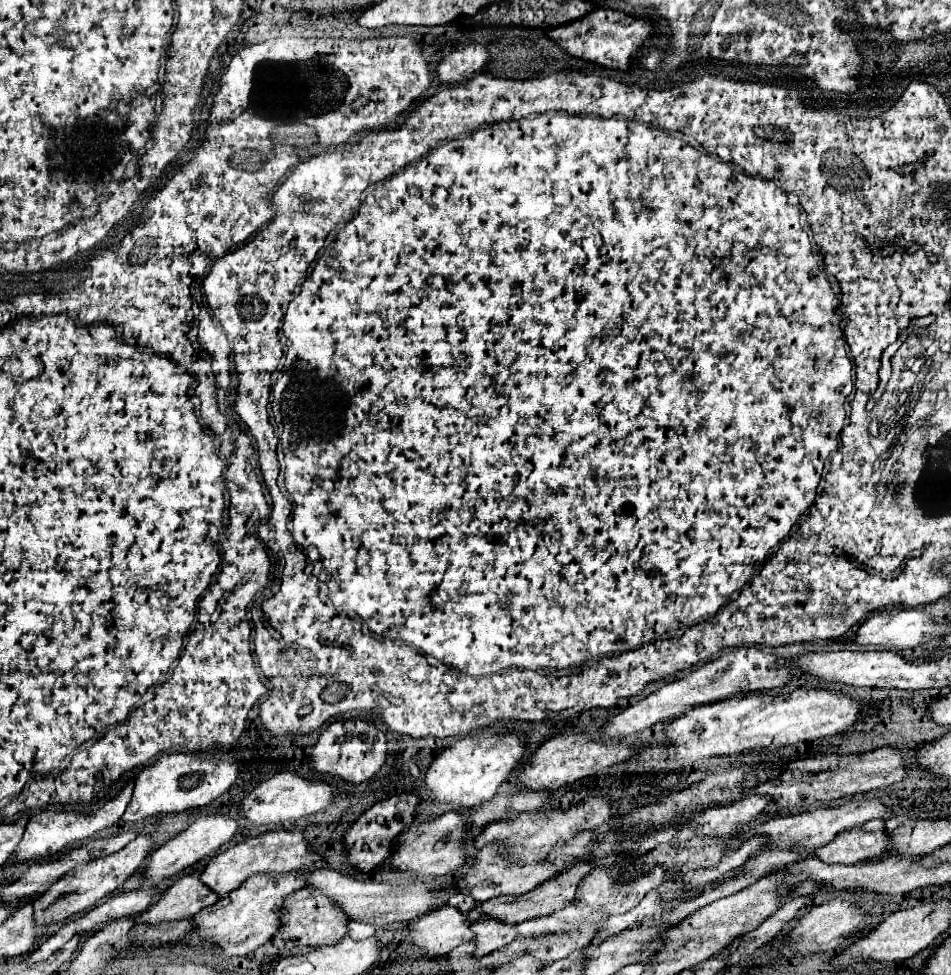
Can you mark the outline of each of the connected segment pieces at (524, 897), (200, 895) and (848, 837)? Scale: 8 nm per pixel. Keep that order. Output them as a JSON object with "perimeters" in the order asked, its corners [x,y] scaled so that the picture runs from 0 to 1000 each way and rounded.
{"perimeters":[[[[610,886],[610,888],[604,888],[599,892],[593,894],[593,898],[585,898],[576,905],[570,905],[566,911],[553,915],[553,917],[547,917],[547,919],[524,919],[524,921],[515,921],[511,925],[503,925],[503,929],[498,933],[494,933],[494,944],[501,944],[505,937],[515,937],[515,939],[522,939],[522,942],[528,942],[532,946],[551,946],[551,944],[562,944],[566,939],[578,939],[587,933],[593,933],[597,929],[597,925],[604,925],[604,919],[606,919],[606,913],[608,913],[608,907],[610,903],[614,903],[614,898],[618,898],[620,894],[620,888],[616,886]]],[[[196,896],[185,903],[154,935],[145,937],[145,946],[164,948],[170,944],[187,944],[208,937],[212,931],[225,927],[229,917],[217,911],[208,896]]],[[[915,841],[902,849],[883,853],[873,866],[860,870],[858,880],[869,886],[898,886],[913,880],[923,880],[936,872],[930,841]]]]}

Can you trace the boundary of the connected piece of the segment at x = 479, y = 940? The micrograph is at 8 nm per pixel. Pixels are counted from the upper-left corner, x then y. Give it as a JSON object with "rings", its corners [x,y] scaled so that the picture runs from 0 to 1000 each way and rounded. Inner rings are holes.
{"rings":[[[507,939],[507,944],[496,946],[494,952],[501,958],[498,964],[503,970],[498,981],[509,981],[540,964],[540,954],[536,954],[534,948],[528,948],[528,944],[515,944],[515,939]]]}

